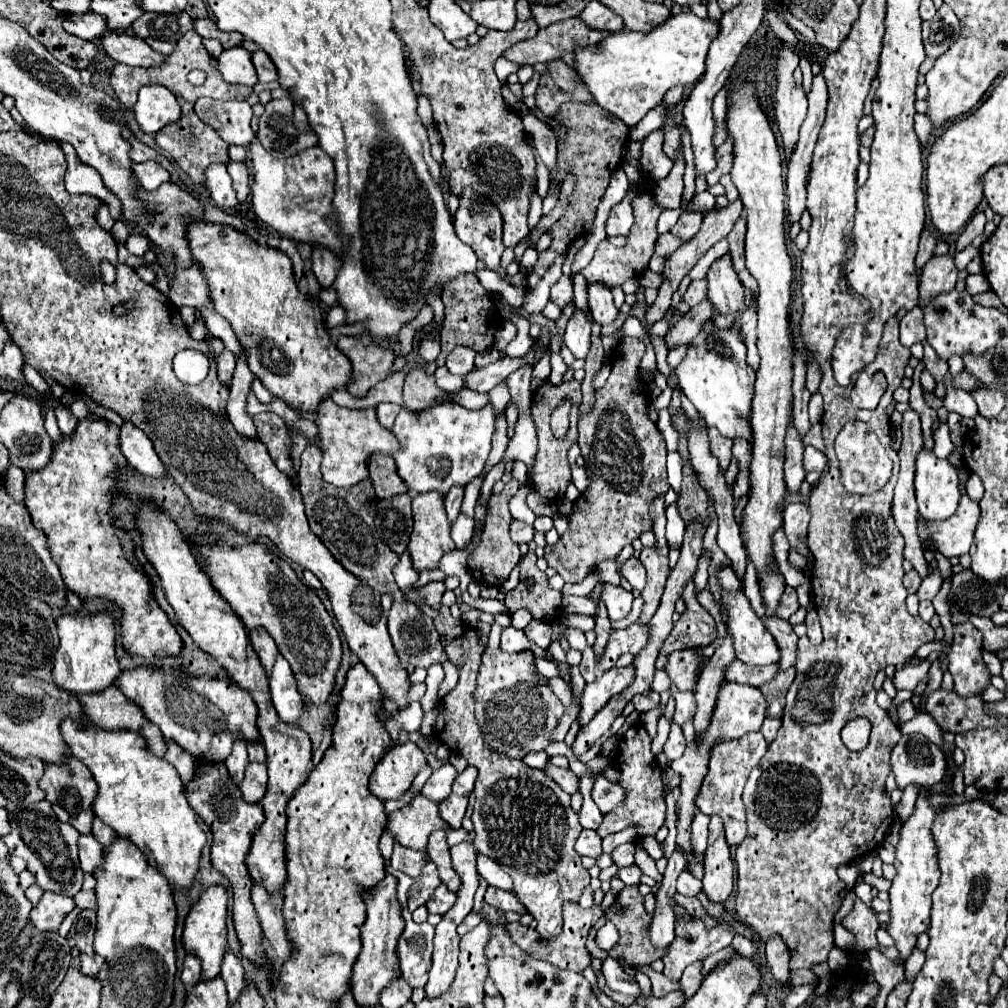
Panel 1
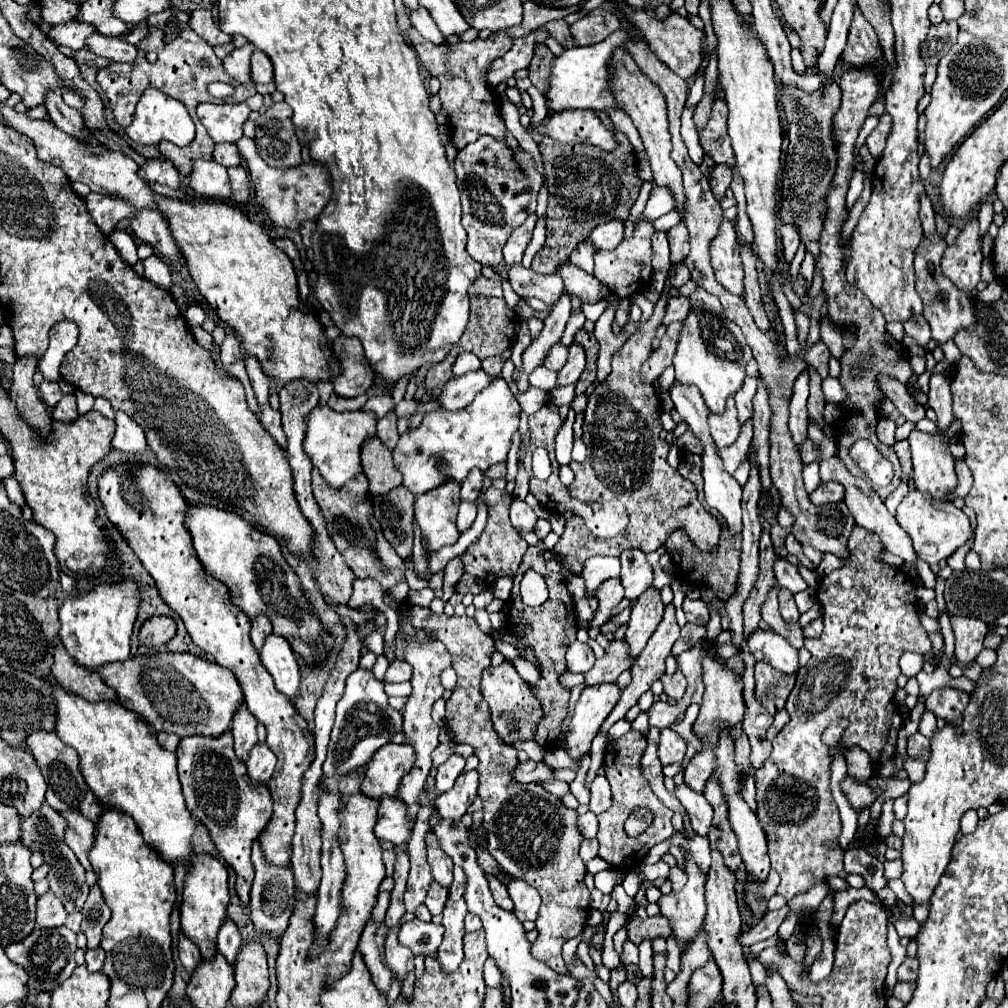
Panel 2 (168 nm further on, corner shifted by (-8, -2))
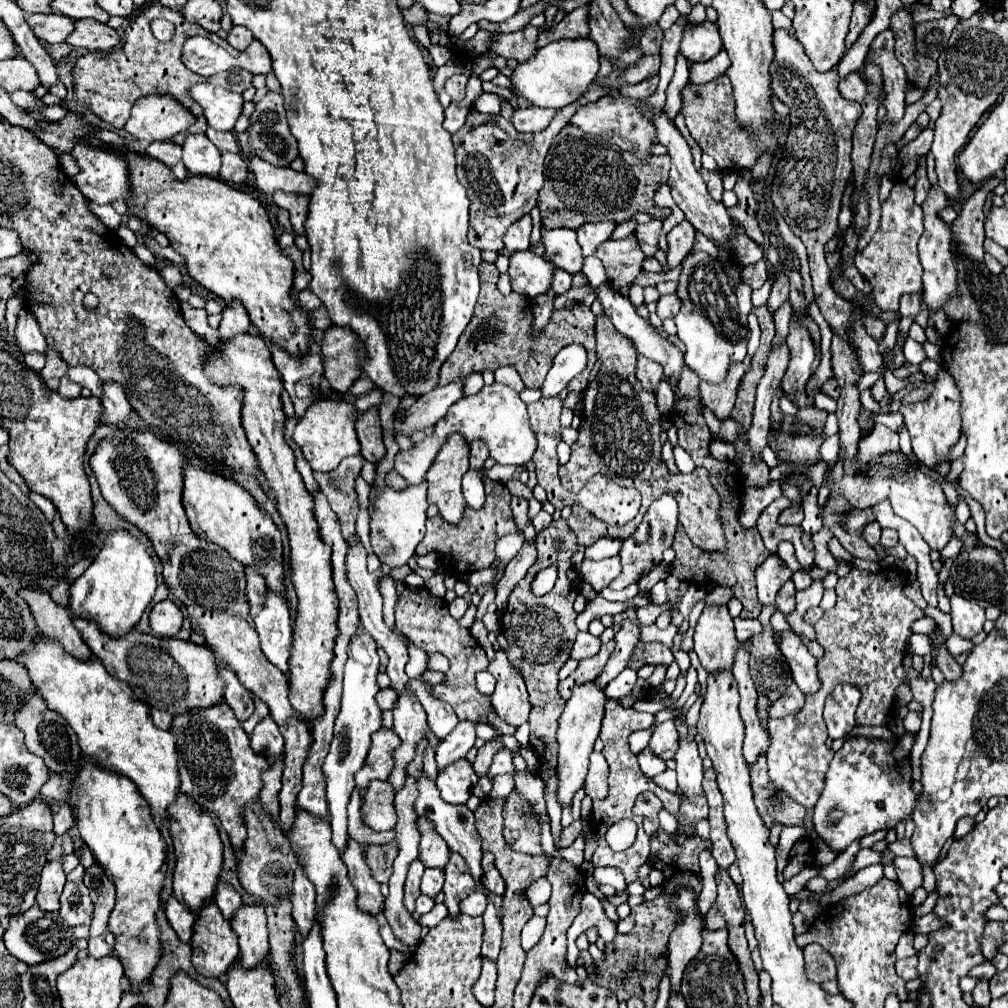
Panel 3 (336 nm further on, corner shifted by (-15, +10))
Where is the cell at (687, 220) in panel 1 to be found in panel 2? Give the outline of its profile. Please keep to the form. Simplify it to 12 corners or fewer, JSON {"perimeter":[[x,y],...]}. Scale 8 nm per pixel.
{"perimeter":[[681,221],[669,229],[671,263],[689,255],[689,231]]}

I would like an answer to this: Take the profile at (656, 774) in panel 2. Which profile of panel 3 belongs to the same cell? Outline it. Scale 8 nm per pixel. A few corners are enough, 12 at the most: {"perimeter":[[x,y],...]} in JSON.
{"perimeter":[[650,749],[638,755],[642,773],[648,777],[666,771],[666,763]]}

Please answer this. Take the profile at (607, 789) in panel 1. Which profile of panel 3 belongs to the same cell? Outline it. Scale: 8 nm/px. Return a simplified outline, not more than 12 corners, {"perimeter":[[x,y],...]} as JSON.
{"perimeter":[[600,751],[590,755],[584,791],[608,795],[608,765]]}

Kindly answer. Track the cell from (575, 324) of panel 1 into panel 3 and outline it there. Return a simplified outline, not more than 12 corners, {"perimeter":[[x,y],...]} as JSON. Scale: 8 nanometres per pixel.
{"perimeter":[[566,345],[542,385],[556,397],[586,367],[586,351]]}

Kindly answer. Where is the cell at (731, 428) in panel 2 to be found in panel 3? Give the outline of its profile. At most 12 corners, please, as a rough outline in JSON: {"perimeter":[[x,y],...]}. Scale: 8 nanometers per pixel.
{"perimeter":[[732,363],[724,383],[700,383],[700,399],[728,419],[744,363]]}

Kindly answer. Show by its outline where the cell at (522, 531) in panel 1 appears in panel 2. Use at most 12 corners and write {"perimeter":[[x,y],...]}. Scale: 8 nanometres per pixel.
{"perimeter":[[513,499],[511,525],[523,533],[535,531],[537,515],[521,499]]}

